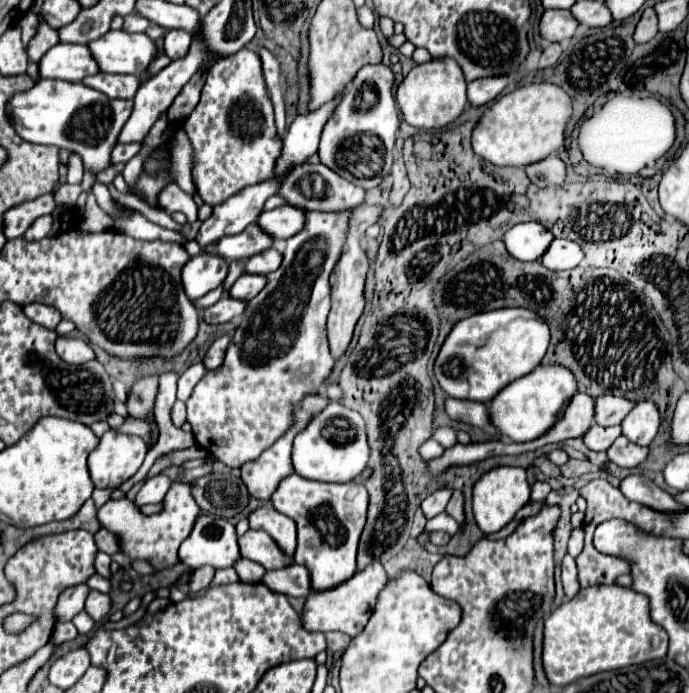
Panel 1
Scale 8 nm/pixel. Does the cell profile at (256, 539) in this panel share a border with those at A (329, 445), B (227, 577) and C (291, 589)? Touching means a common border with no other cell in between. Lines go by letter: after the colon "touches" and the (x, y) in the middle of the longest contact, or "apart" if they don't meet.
A: apart
B: apart
C: touches (280, 568)

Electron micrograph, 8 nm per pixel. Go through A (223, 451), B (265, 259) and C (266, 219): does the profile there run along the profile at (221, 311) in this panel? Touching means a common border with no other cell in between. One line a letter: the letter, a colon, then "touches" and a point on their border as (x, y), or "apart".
A: touches (244, 312)
B: apart
C: apart

